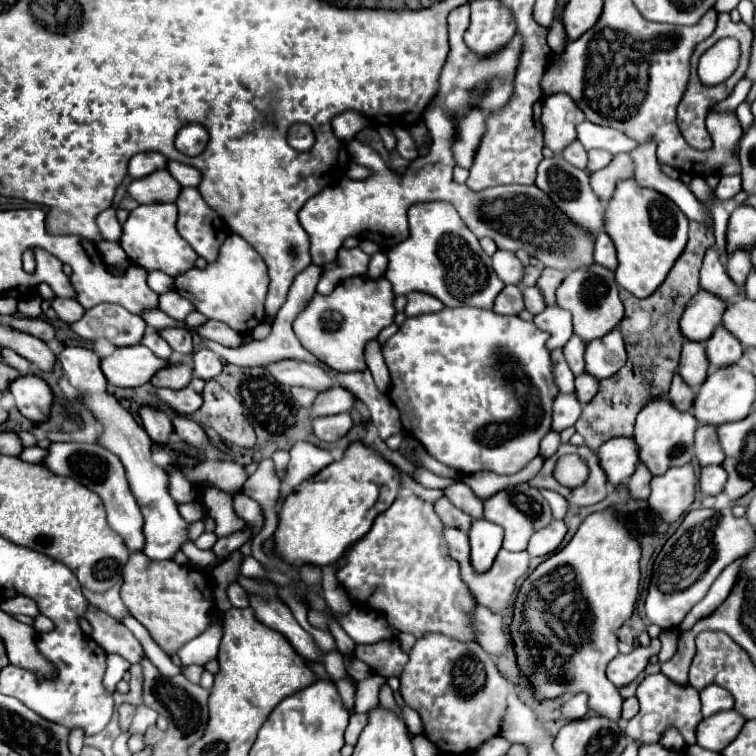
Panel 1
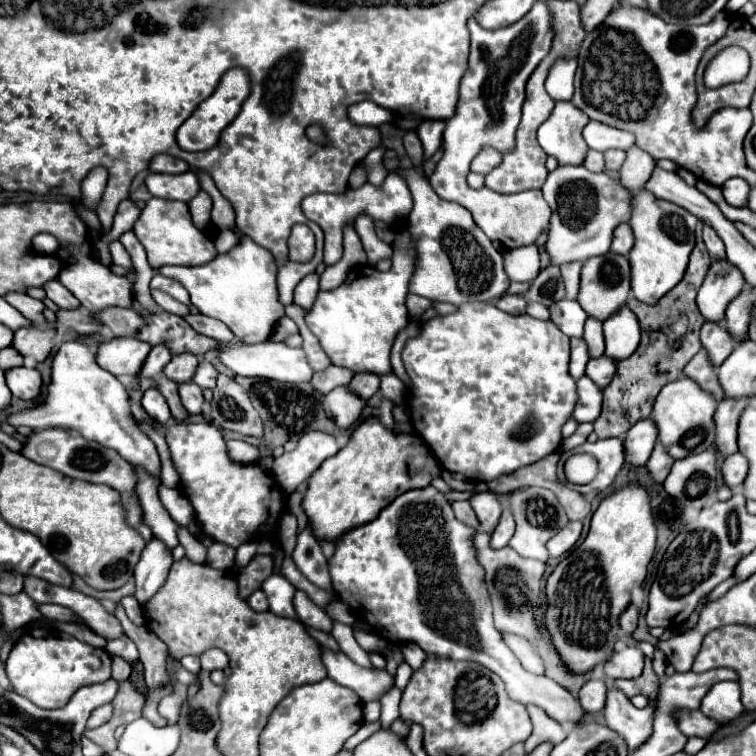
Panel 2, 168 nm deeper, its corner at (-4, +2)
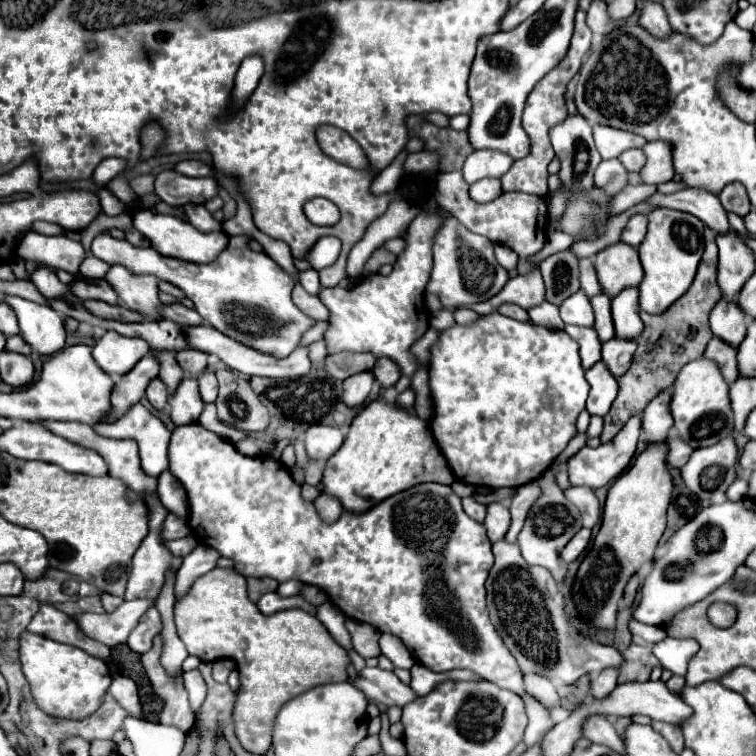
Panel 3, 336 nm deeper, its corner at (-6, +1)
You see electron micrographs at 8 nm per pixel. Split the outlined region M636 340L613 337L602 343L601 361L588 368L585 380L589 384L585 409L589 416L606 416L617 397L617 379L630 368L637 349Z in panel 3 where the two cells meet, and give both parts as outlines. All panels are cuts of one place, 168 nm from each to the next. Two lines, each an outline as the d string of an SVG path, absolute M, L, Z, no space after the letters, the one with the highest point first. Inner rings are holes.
M613 337L612 340L602 343L600 362L603 362L607 371L618 379L630 368L637 346L636 340L621 340Z
M596 362L586 370L585 380L590 387L585 405L588 415L606 416L617 397L617 379L607 371L603 362Z

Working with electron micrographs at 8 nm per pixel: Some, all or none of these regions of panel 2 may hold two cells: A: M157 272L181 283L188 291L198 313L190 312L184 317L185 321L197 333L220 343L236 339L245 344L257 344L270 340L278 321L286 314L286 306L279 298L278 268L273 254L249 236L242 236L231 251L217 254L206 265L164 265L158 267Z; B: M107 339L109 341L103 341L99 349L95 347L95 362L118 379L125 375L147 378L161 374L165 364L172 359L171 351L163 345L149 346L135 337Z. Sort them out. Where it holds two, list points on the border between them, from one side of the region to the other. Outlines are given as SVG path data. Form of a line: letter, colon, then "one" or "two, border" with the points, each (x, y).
A: two, border (198, 313), (200, 312), (220, 320), (235, 338)
B: two, border (150, 346), (144, 360), (138, 374)

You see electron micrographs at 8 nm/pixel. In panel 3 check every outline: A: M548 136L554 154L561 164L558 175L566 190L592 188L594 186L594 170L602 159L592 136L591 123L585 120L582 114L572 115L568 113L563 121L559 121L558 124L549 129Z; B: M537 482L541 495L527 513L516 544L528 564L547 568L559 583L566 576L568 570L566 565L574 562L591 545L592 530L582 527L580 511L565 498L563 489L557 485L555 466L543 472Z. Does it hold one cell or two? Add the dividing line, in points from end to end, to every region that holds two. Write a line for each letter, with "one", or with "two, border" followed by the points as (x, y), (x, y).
A: one
B: two, border (582, 527), (559, 553), (566, 564)

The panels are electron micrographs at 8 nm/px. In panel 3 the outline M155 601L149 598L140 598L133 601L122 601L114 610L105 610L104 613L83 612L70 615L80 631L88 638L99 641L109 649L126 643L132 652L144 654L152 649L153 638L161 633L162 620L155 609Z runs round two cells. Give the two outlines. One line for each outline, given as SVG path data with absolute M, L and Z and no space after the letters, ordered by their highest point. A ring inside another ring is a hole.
M140 598L122 601L117 609L105 610L104 613L75 613L70 615L70 618L88 638L114 649L115 646L126 643L127 637L137 626L141 616L154 604L155 601L149 598Z
M155 605L151 606L141 619L137 626L131 630L127 637L126 644L132 652L144 654L152 649L153 638L161 633L162 620Z

